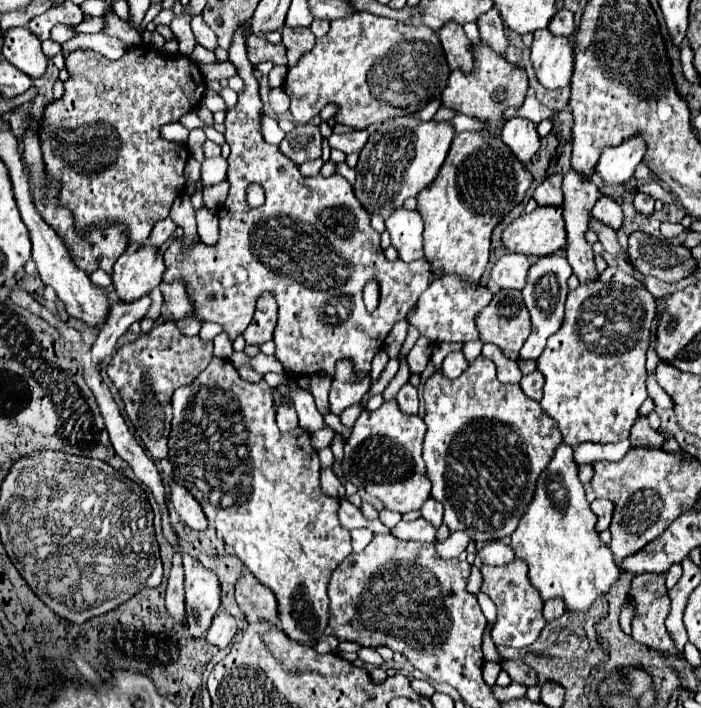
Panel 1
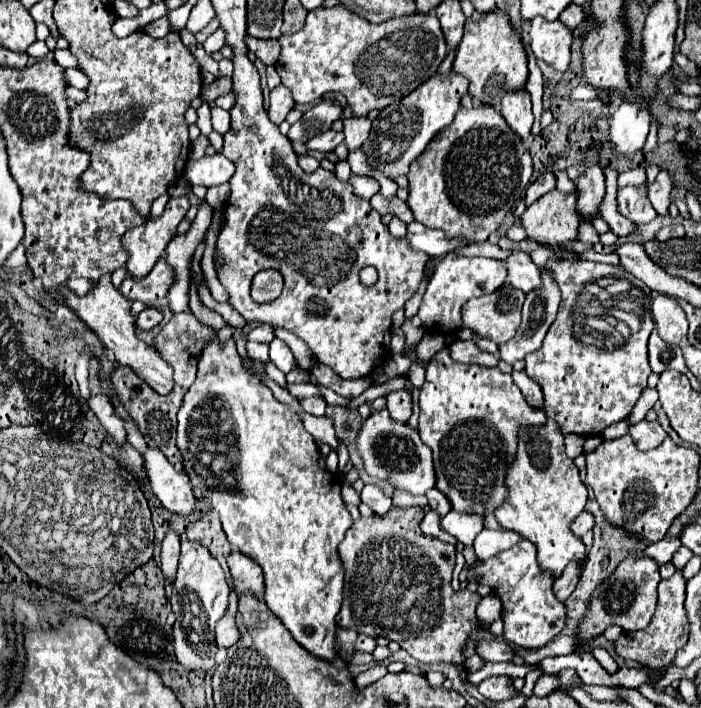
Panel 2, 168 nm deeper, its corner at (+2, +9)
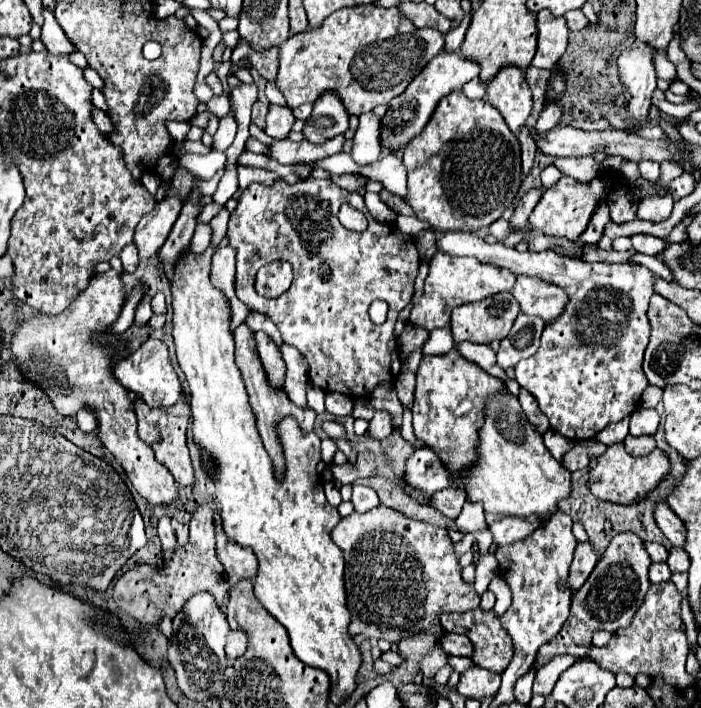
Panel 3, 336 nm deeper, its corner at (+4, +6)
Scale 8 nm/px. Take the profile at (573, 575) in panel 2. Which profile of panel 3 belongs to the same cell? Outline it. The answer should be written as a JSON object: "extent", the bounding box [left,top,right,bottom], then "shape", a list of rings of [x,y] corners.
{"extent":[567,543,597,591],"shape":[[[579,543],[577,549],[575,549],[575,559],[573,559],[571,569],[569,569],[569,577],[567,577],[567,583],[569,583],[571,591],[577,591],[587,581],[595,563],[597,563],[597,555],[593,553],[591,545],[589,543]]]}

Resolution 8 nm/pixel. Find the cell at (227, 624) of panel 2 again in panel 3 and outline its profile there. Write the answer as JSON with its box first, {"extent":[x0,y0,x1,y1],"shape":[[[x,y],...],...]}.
{"extent":[225,629,247,659],"shape":[[[237,629],[237,631],[229,631],[227,635],[227,645],[225,645],[225,653],[227,653],[227,659],[237,659],[243,655],[243,651],[247,649],[247,635]]]}

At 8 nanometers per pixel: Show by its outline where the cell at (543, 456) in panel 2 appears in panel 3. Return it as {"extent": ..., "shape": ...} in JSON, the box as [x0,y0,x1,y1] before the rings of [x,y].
{"extent":[461,395,573,525],"shape":[[[497,395],[487,403],[485,409],[485,423],[479,429],[479,461],[467,469],[461,471],[463,483],[465,483],[465,491],[467,491],[467,499],[473,503],[483,503],[485,513],[493,513],[499,517],[519,517],[519,519],[527,519],[531,515],[535,515],[541,525],[547,523],[547,519],[551,519],[551,515],[555,511],[559,511],[559,501],[567,499],[567,495],[571,495],[573,487],[571,487],[571,471],[565,469],[563,463],[559,463],[545,447],[543,443],[543,435],[539,431],[535,431],[535,427],[527,421],[527,417],[523,415],[523,409],[517,401],[517,397],[513,395]]]}

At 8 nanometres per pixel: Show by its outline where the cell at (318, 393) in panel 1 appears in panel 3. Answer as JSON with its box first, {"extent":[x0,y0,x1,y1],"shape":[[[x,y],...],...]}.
{"extent":[233,325,317,477],"shape":[[[245,325],[237,327],[237,329],[233,331],[233,337],[235,337],[235,359],[237,359],[237,367],[239,367],[241,373],[243,373],[243,379],[245,379],[245,385],[247,385],[247,393],[249,393],[249,403],[251,403],[255,415],[257,415],[257,429],[259,429],[259,433],[261,433],[261,439],[263,439],[263,445],[265,445],[265,449],[267,449],[267,453],[269,453],[271,459],[273,459],[273,465],[275,465],[277,477],[279,477],[279,473],[283,471],[281,467],[285,465],[285,459],[283,459],[283,453],[281,453],[281,443],[279,443],[279,439],[277,439],[275,427],[279,425],[279,421],[281,421],[285,415],[293,415],[293,417],[299,421],[299,427],[301,427],[305,433],[309,433],[309,431],[313,431],[313,423],[315,423],[317,413],[315,413],[311,407],[297,407],[297,405],[285,395],[283,389],[277,389],[277,387],[273,387],[273,385],[269,383],[267,373],[263,371],[263,363],[261,363],[261,359],[259,359],[259,355],[257,355],[257,349],[255,349],[253,333],[251,333]]]}

